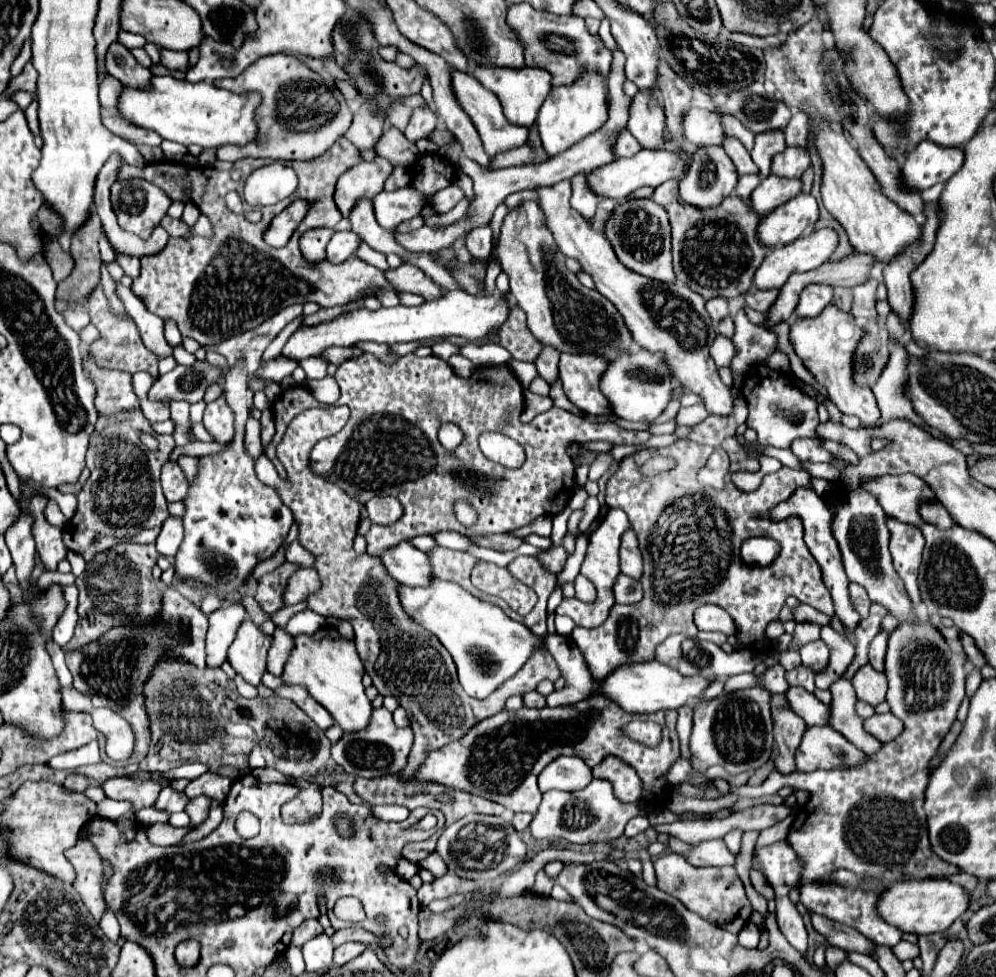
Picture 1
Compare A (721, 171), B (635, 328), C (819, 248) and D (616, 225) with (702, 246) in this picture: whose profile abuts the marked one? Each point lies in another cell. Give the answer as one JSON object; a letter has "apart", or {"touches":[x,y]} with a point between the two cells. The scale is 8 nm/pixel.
{"A":{"touches":[695,204]},"B":{"touches":[691,289]},"C":{"touches":[755,270]},"D":{"touches":[670,234]}}

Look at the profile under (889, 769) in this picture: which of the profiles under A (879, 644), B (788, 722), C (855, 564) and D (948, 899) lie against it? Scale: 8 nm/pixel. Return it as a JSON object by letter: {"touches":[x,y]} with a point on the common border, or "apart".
{"A":{"touches":[885,652]},"B":{"touches":[784,772]},"C":{"touches":[907,621]},"D":{"touches":[882,918]}}

